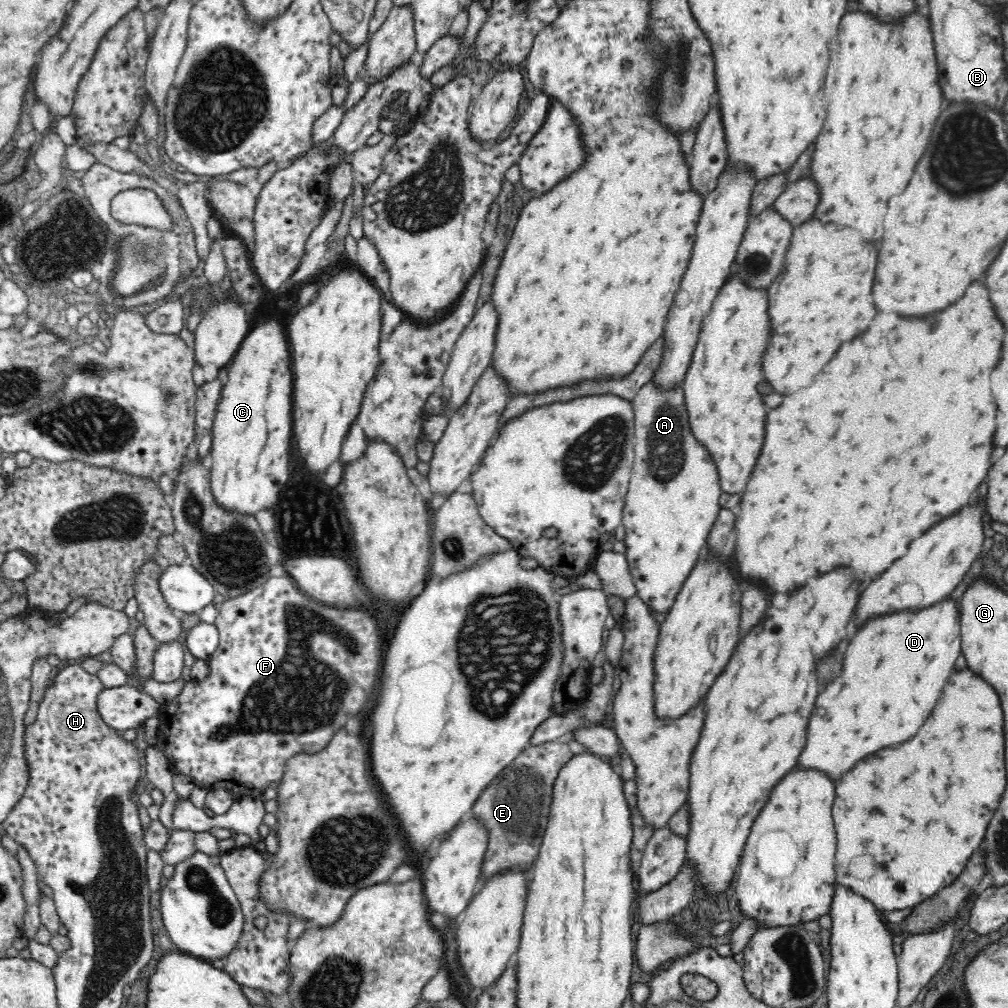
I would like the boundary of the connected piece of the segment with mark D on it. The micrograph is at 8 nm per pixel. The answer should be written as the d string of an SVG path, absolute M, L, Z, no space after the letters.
M944 600L928 610L888 614L866 622L866 626L860 628L848 644L842 672L830 686L826 686L824 692L820 692L820 698L816 700L816 710L812 710L812 718L808 722L806 748L800 753L797 765L822 771L832 781L838 782L844 772L868 754L916 736L936 706L942 688L954 670L956 658L960 656L959 618L954 601Z

